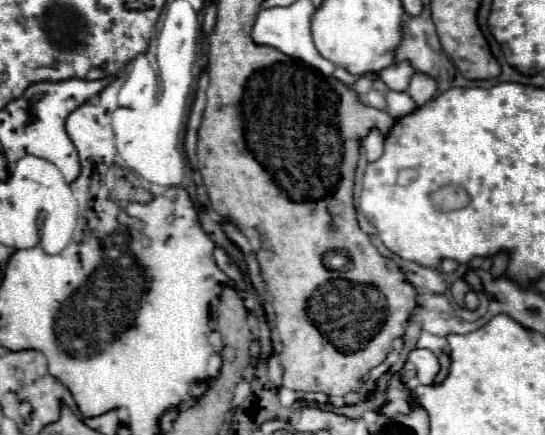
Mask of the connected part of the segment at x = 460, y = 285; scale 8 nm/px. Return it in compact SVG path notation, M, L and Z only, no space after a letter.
M457 278L457 280L451 284L451 294L453 294L453 298L455 298L455 302L457 302L459 306L463 306L463 298L465 298L467 290L469 290L469 284L467 284L463 278Z

